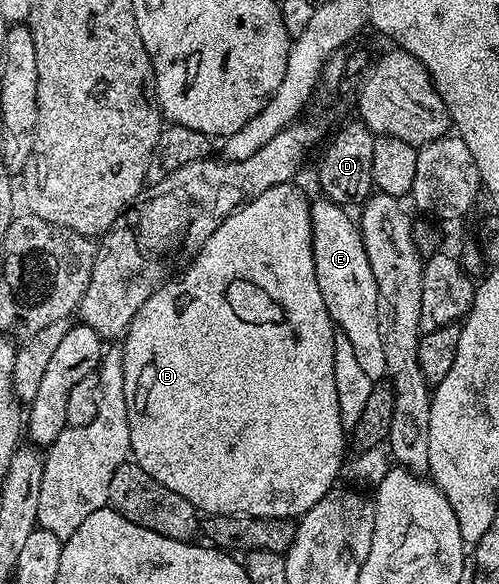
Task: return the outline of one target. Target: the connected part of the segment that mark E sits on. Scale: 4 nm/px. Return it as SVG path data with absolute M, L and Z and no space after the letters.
M326 199L311 201L311 238L313 239L313 259L317 287L321 287L321 299L325 299L325 307L329 311L332 322L338 332L353 343L353 351L357 354L357 363L361 371L369 375L372 381L378 382L387 377L385 367L385 343L379 330L379 308L377 307L377 279L373 279L373 267L369 267L369 255L365 255L365 243L359 233L359 227L354 216L350 217L348 210L342 205Z

